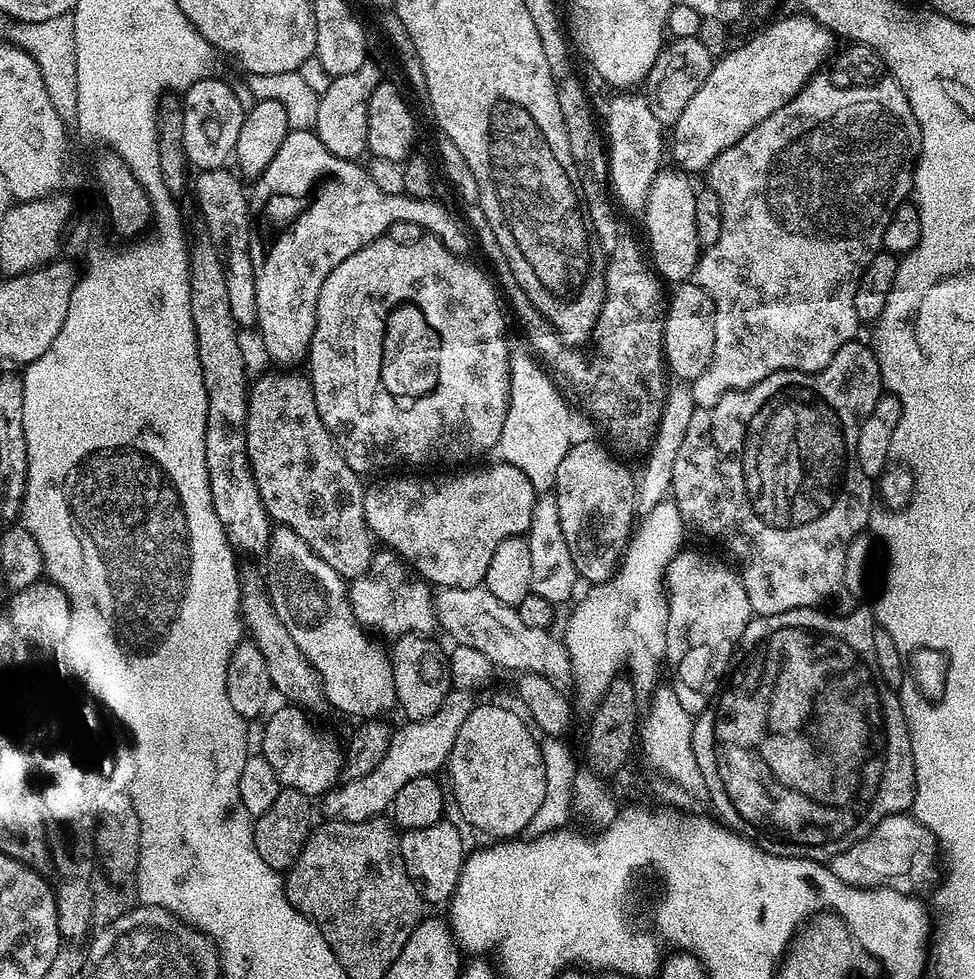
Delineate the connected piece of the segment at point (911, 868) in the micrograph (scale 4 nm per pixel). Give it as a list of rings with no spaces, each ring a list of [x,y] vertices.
[[[901,814],[886,817],[869,836],[864,836],[834,857],[830,867],[837,881],[847,884],[853,890],[872,890],[875,884],[892,884],[896,880],[895,887],[908,894],[913,891],[915,884],[924,888],[937,879],[936,863],[939,860],[941,863],[942,849],[936,835],[926,830],[926,826],[922,826],[922,822],[918,822],[915,816]]]

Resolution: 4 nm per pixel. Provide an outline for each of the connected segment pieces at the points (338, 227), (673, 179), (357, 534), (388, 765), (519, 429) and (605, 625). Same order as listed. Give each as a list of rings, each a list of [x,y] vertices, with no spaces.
[[[373,181],[364,182],[364,186],[328,186],[312,210],[300,212],[308,216],[298,226],[258,226],[260,249],[257,247],[252,252],[256,283],[255,327],[264,339],[270,360],[280,366],[296,366],[300,359],[303,361],[309,355],[318,294],[330,270],[334,270],[338,262],[346,262],[346,258],[362,250],[362,246],[381,239],[391,224],[416,224],[442,241],[451,252],[465,251],[463,230],[436,198],[419,200],[407,194],[386,194]]]
[[[675,166],[661,167],[646,198],[646,206],[642,213],[644,228],[648,231],[648,244],[652,247],[652,260],[657,268],[655,271],[665,281],[691,281],[696,265],[700,263],[702,247],[698,238],[698,226],[695,225],[697,189],[692,188],[692,180],[693,177],[689,173]]]
[[[269,370],[265,374],[261,375],[256,385],[251,385],[250,391],[247,393],[248,404],[248,421],[245,424],[245,436],[248,443],[249,462],[252,466],[253,474],[257,480],[258,490],[261,494],[261,500],[265,504],[265,509],[271,519],[275,521],[277,525],[289,528],[298,533],[303,538],[305,545],[311,551],[319,554],[329,566],[338,571],[338,574],[345,580],[353,580],[359,576],[364,576],[368,572],[368,568],[372,564],[372,557],[374,555],[374,537],[371,532],[368,531],[368,523],[366,522],[366,510],[364,509],[364,494],[363,491],[357,490],[357,492],[346,492],[342,486],[342,478],[336,474],[336,463],[340,464],[343,461],[343,455],[341,449],[337,444],[335,437],[328,432],[326,426],[322,422],[322,418],[319,417],[318,410],[315,409],[315,398],[312,393],[312,384],[307,375],[302,374],[299,376],[296,370]]]
[[[451,689],[441,707],[426,720],[409,721],[404,727],[393,731],[393,739],[380,764],[366,776],[345,781],[328,792],[332,800],[336,800],[336,808],[340,808],[340,819],[348,821],[364,821],[372,819],[379,811],[387,811],[406,783],[411,779],[433,775],[447,763],[452,753],[458,730],[476,707],[475,696],[469,689]]]
[[[511,353],[510,403],[494,454],[501,463],[522,470],[538,494],[549,493],[555,487],[558,466],[574,440],[568,404],[553,381],[555,379],[531,353]]]
[[[669,498],[658,502],[638,522],[631,541],[622,558],[622,565],[612,579],[604,584],[589,587],[584,601],[572,612],[568,620],[568,629],[562,633],[562,641],[569,652],[572,663],[574,691],[590,706],[599,702],[613,679],[619,677],[624,667],[630,671],[630,679],[640,694],[651,693],[657,687],[660,676],[660,664],[666,660],[666,626],[668,625],[668,592],[666,577],[677,552],[681,551],[686,533],[686,525],[675,500]]]

